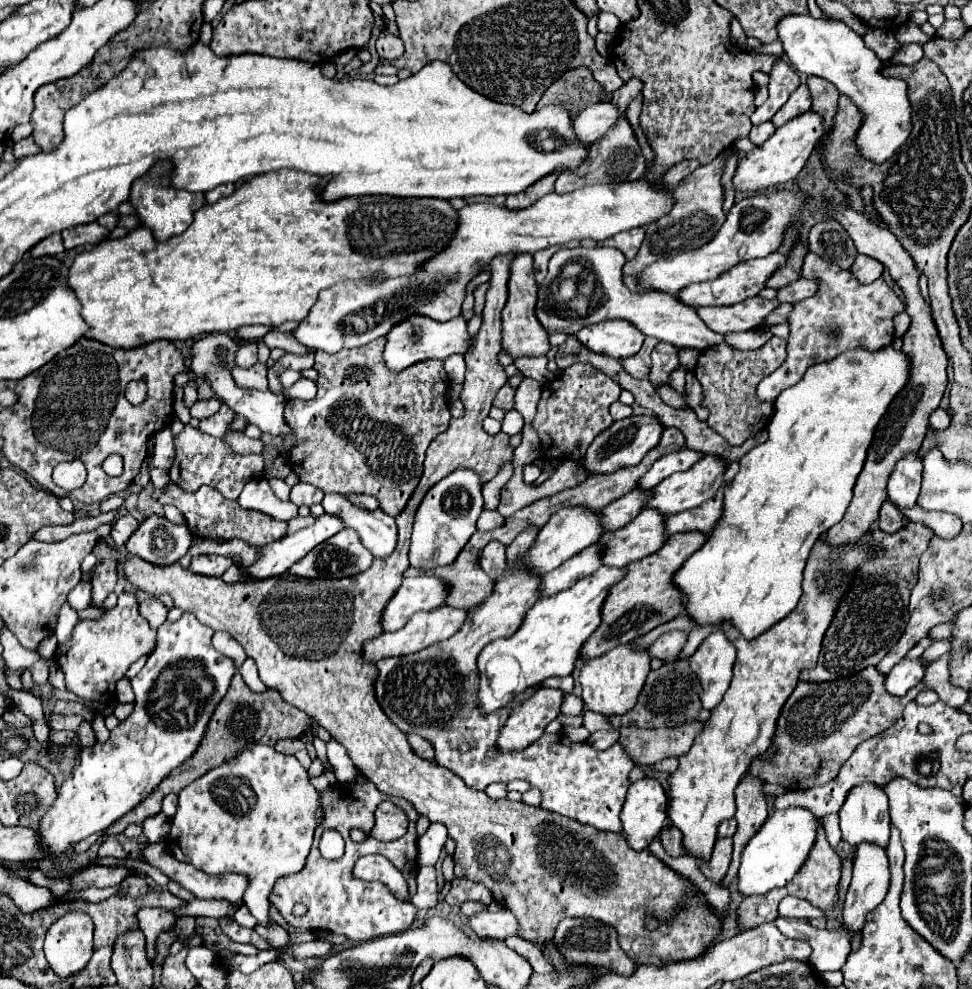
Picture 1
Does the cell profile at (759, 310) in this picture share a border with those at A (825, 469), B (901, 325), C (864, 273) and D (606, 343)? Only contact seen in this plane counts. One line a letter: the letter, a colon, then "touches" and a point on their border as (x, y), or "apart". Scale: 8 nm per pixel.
A: apart
B: apart
C: apart
D: apart

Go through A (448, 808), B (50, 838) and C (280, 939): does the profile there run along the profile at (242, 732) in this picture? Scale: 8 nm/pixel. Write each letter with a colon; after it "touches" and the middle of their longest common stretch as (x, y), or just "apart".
A: touches (290, 703)
B: touches (182, 762)
C: apart

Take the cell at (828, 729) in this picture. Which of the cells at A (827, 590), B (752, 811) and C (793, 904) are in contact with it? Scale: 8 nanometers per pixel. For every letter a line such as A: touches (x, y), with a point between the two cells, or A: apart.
A: touches (781, 711)
B: touches (758, 775)
C: apart

